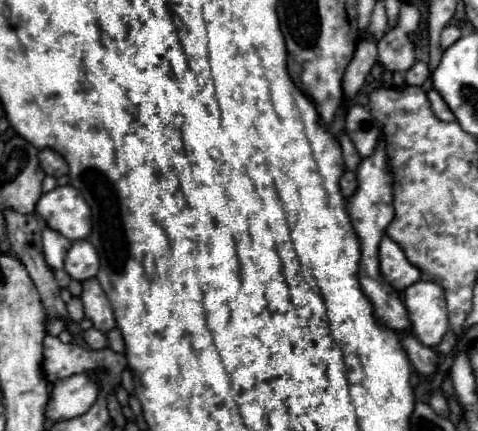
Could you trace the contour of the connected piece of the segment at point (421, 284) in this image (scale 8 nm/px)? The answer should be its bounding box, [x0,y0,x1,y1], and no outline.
[403,280,449,348]

